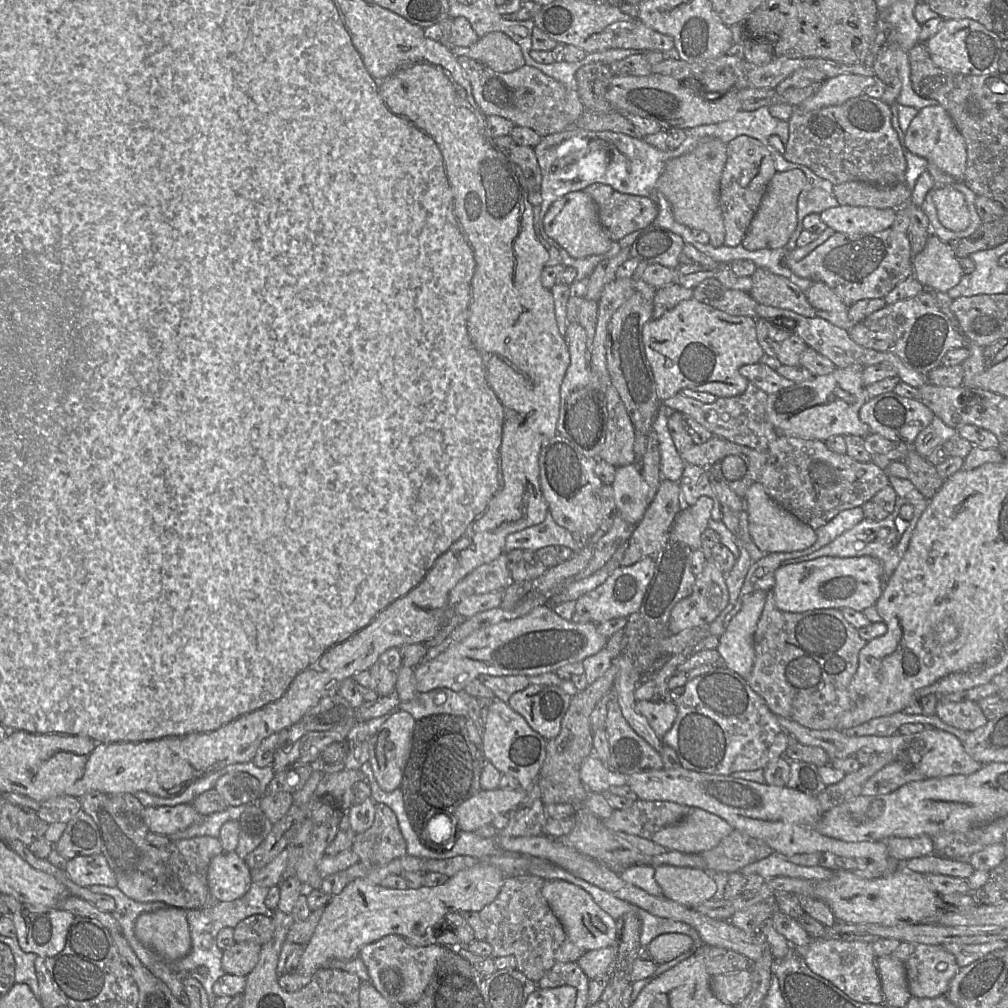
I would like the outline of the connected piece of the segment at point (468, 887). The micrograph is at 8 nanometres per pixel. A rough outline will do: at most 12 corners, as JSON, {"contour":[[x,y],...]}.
{"contour":[[487,860],[444,884],[357,878],[325,906],[292,973],[313,975],[387,935],[479,913],[505,879]]}

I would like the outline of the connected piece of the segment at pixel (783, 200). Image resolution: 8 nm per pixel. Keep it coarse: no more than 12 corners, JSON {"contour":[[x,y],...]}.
{"contour":[[775,172],[742,241],[787,245],[806,176]]}

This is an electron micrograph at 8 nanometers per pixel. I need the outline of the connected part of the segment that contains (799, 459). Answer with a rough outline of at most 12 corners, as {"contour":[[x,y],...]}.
{"contour":[[778,436],[758,482],[816,530],[889,485],[872,461]]}

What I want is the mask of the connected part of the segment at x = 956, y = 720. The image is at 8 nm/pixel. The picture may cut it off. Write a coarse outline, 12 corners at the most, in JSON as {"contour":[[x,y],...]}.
{"contour":[[938,700],[936,714],[967,732],[988,721],[971,700]]}

